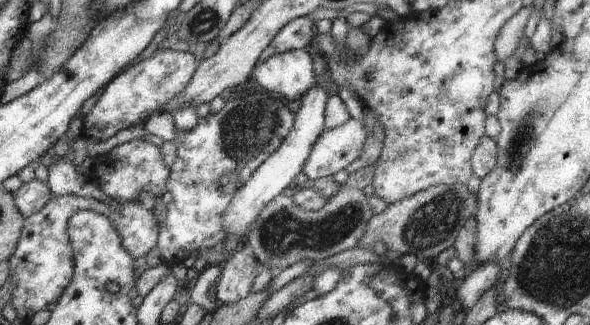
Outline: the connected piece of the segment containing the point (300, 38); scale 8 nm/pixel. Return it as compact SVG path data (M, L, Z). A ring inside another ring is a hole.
M297 17L290 20L272 38L268 48L263 50L257 65L264 63L273 55L283 54L284 52L297 49L310 48L314 35L316 34L315 22L308 17Z

